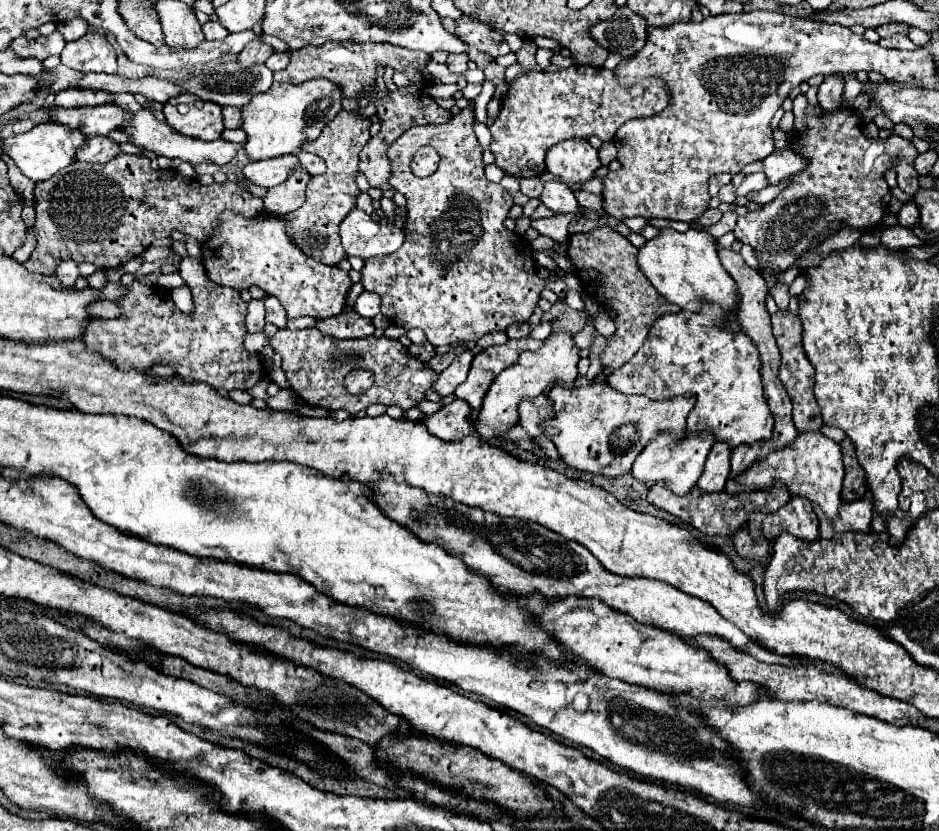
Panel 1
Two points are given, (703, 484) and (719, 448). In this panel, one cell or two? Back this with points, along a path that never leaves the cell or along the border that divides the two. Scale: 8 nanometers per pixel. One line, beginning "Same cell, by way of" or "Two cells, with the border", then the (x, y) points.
Same cell, by way of (725, 453)

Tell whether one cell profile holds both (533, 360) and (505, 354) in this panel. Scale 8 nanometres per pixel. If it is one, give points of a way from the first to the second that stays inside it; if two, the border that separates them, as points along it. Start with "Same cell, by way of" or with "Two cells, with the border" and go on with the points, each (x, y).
Two cells, with the border (483, 404), (484, 397), (486, 397), (486, 393), (494, 379), (505, 368), (515, 366), (519, 356), (525, 350), (538, 350), (543, 345), (543, 342)

